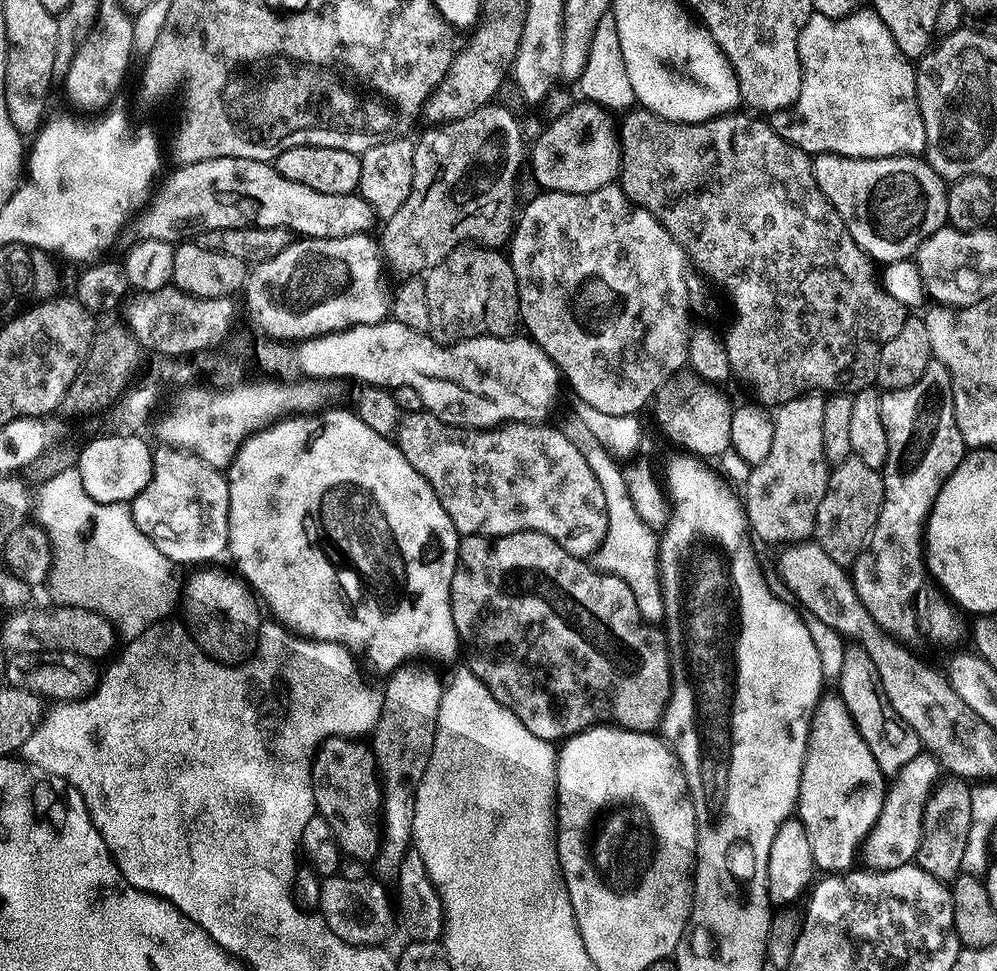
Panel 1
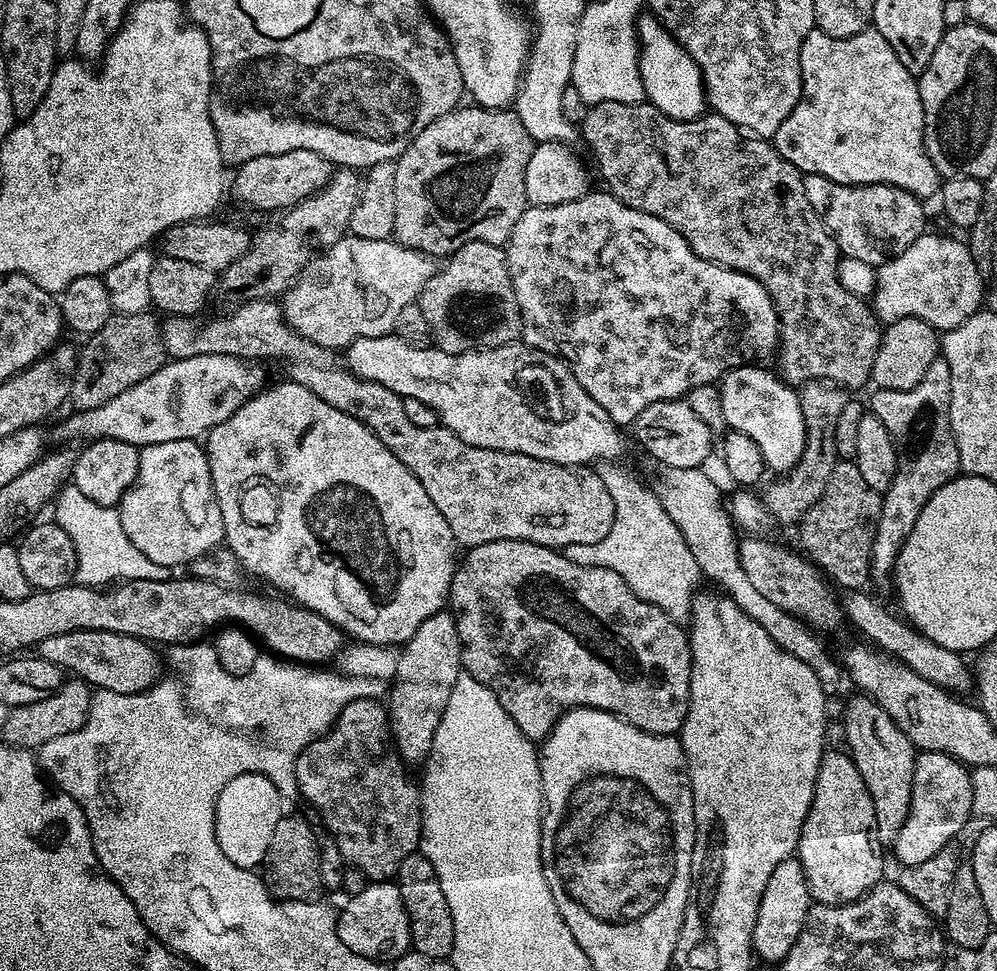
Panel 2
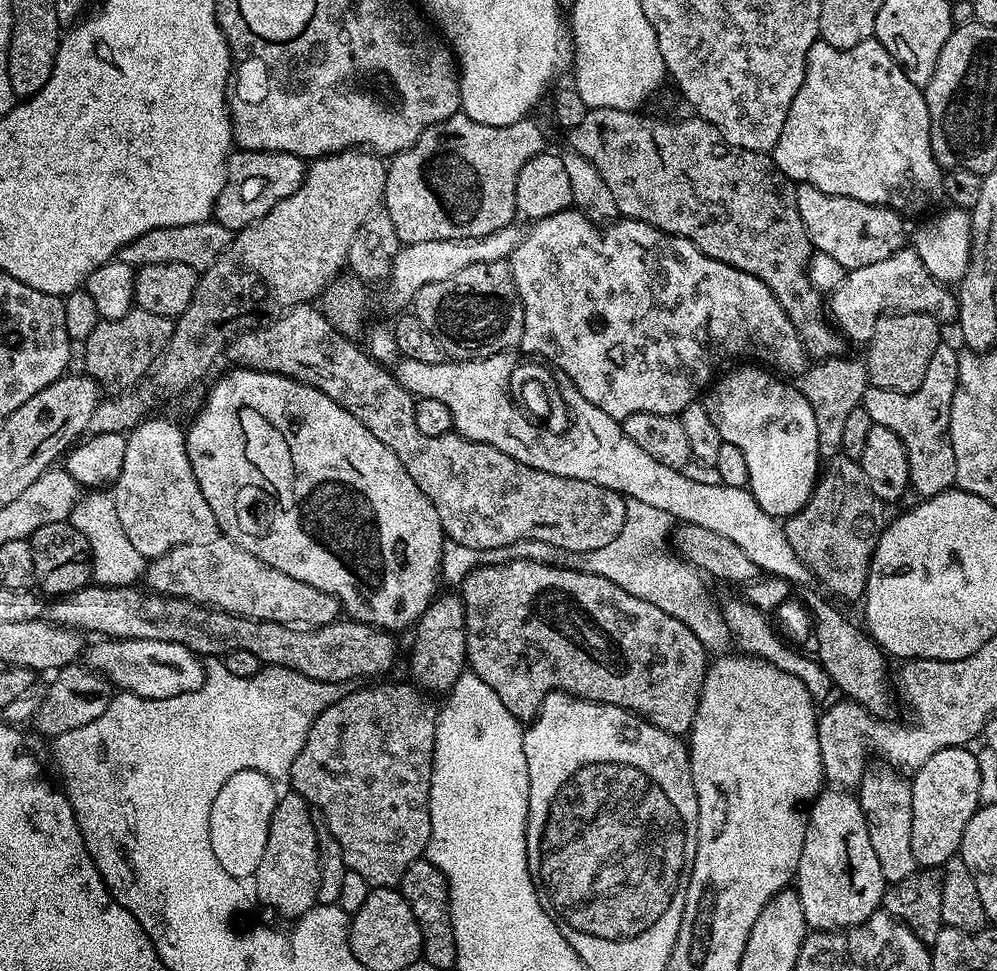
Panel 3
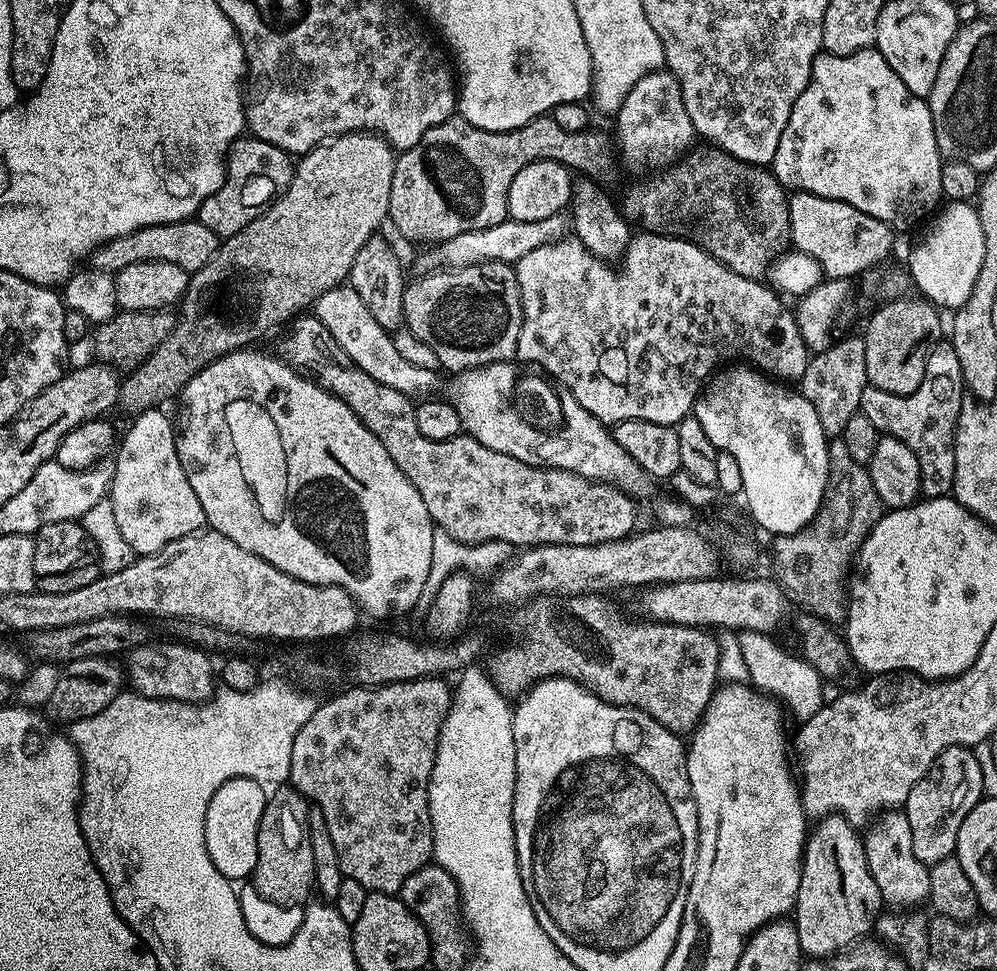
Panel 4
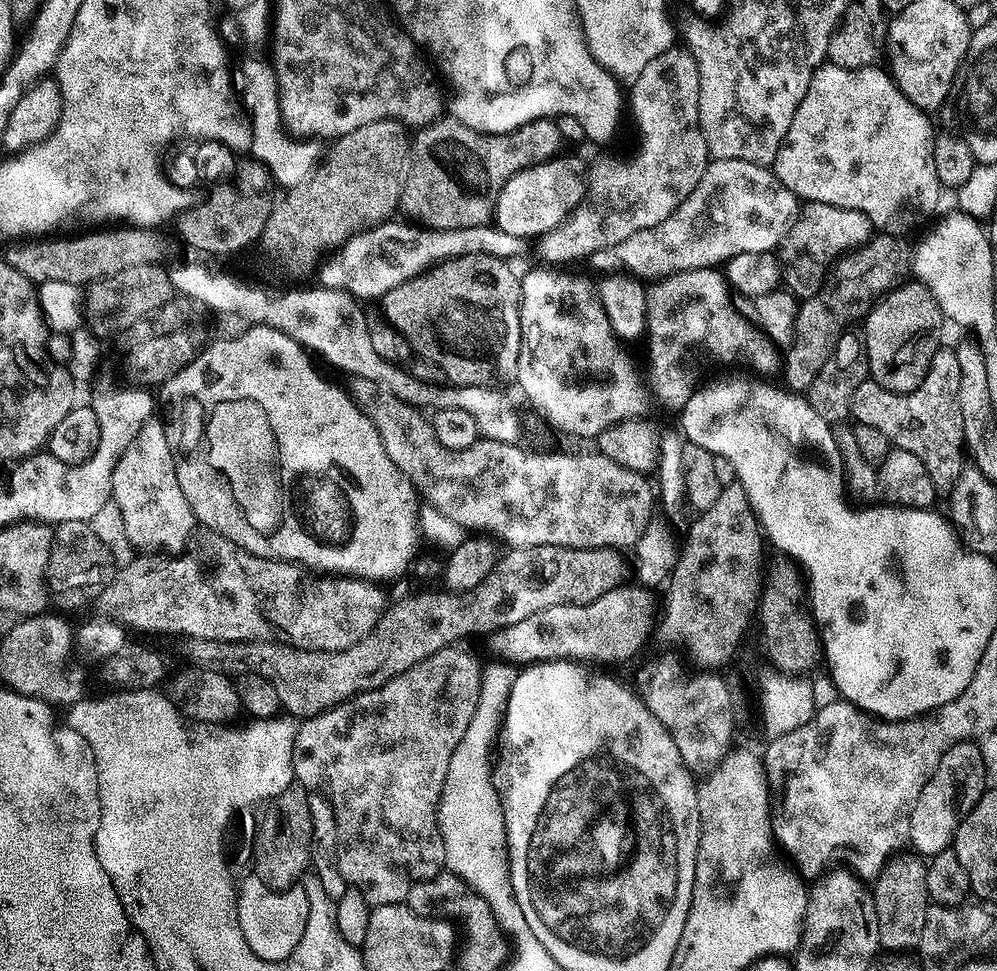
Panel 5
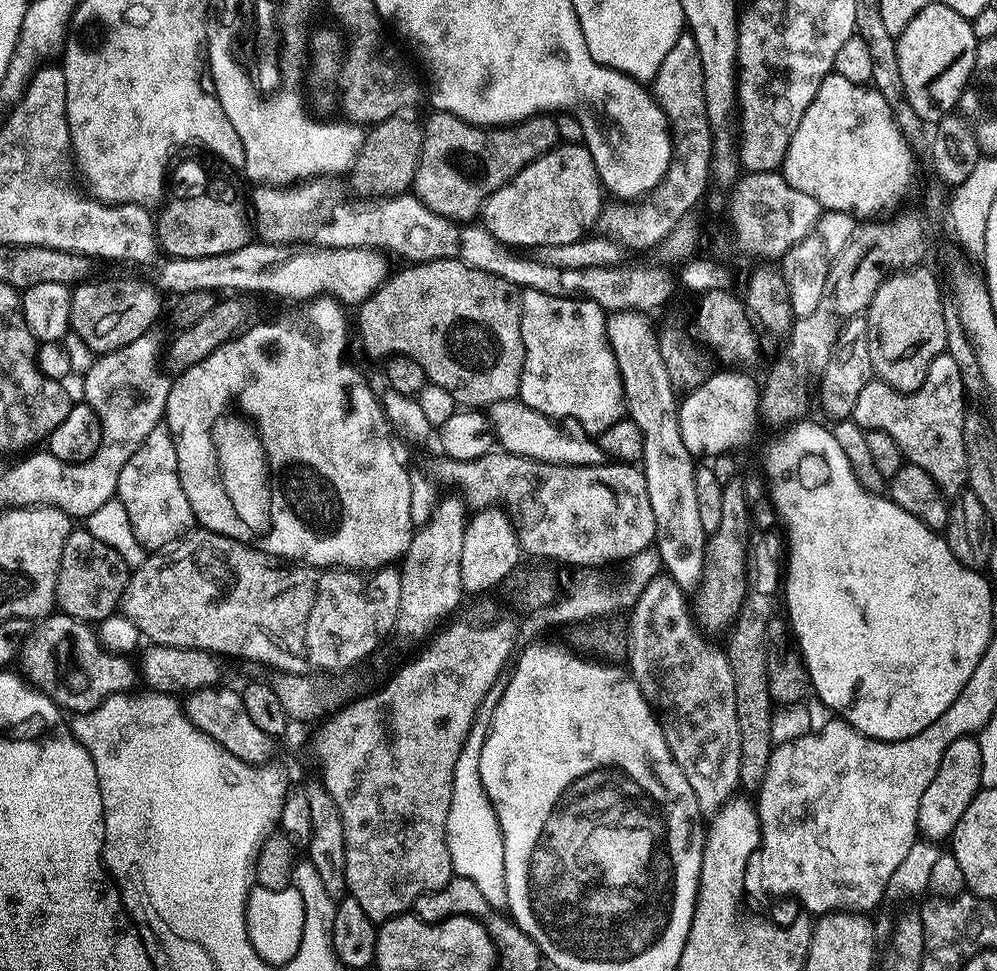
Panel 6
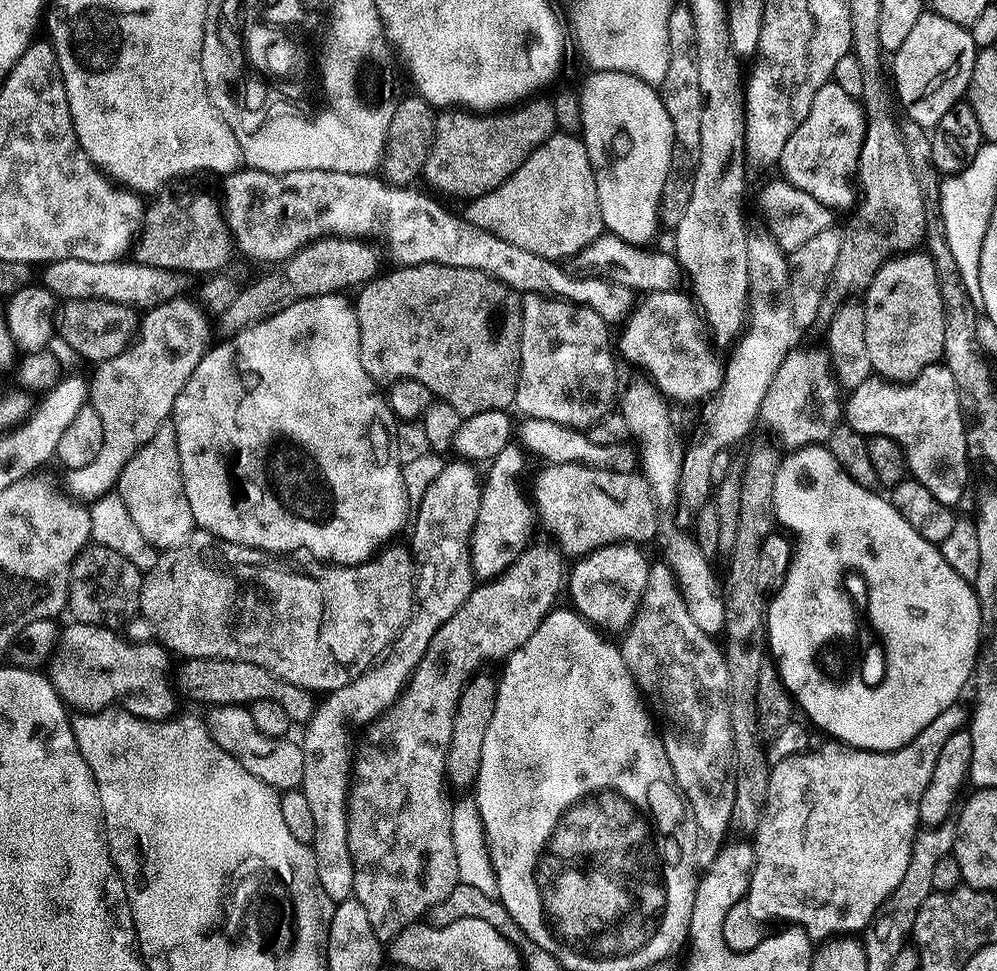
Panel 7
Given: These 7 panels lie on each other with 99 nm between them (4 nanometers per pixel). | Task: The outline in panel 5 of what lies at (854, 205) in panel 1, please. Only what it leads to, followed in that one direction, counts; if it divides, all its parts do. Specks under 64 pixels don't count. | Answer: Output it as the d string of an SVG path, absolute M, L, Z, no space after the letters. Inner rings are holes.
M808 202L796 213L778 249L779 259L786 269L786 284L797 297L813 296L824 283L830 265L845 252L860 248L872 239L874 229L866 214L858 208L839 208L822 202Z

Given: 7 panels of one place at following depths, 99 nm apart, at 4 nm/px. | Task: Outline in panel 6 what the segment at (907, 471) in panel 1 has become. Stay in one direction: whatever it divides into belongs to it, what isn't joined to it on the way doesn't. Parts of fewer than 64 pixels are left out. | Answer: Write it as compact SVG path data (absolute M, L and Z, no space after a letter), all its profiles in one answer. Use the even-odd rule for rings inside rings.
M945 354L930 362L924 384L917 392L895 392L878 379L869 380L858 393L850 419L862 429L890 434L890 438L898 442L900 453L907 463L922 466L922 470L934 478L945 497L956 498L965 491L968 482L964 391L966 385L958 370L958 362Z

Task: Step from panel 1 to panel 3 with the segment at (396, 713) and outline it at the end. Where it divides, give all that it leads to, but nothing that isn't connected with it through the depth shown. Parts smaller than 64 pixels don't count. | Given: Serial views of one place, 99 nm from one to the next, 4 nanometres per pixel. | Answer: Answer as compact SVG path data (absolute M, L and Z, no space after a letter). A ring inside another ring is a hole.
M455 592L437 595L426 606L414 625L416 637L412 640L411 679L425 693L447 694L466 671L466 614L462 598Z

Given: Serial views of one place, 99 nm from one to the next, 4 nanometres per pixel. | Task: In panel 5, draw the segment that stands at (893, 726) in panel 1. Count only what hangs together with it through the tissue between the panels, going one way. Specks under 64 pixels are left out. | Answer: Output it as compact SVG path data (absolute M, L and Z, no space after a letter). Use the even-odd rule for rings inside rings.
M896 854L888 860L884 868L876 875L872 892L878 914L880 947L896 954L903 950L915 949L919 945L922 926L926 926L926 910L930 903L926 890L925 861L916 854L902 855L904 854Z

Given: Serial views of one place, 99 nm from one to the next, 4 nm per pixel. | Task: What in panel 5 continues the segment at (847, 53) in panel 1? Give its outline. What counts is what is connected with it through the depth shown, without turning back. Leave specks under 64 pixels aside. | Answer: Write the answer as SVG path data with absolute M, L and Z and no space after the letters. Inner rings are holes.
M825 62L817 68L815 74L810 78L810 86L806 90L806 98L802 98L802 102L798 102L798 110L794 110L794 118L790 122L790 130L776 155L774 171L782 182L782 186L786 186L786 190L790 190L801 201L822 202L839 208L858 208L866 214L866 218L871 222L873 229L877 233L903 237L908 234L904 232L918 227L940 204L942 186L938 182L938 174L934 174L934 154L932 153L934 131L932 132L932 124L928 121L931 120L929 113L920 108L915 108L901 94L900 87L896 85L896 81L892 79L891 75L883 67L881 67L882 69L876 67L843 68L831 62Z

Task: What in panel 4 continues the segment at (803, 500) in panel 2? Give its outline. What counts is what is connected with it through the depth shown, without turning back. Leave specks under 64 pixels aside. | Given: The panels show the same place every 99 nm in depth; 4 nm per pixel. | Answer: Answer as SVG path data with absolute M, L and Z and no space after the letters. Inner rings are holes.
M856 334L839 340L831 343L825 352L813 355L798 381L799 391L808 399L810 406L814 406L818 422L822 422L822 430L832 438L843 437L846 422L860 412L862 394L869 387L863 335Z

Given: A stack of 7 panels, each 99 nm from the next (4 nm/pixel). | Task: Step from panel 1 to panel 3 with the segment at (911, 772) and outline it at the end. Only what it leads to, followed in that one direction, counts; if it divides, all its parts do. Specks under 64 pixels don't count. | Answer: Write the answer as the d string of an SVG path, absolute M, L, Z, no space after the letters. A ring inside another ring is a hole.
M968 746L938 750L930 758L926 758L926 762L911 777L914 822L910 826L910 846L914 850L916 863L921 869L939 869L950 857L959 853L966 822L970 822L977 808L981 807L978 790L980 767L976 761L977 753L971 752L972 750Z

